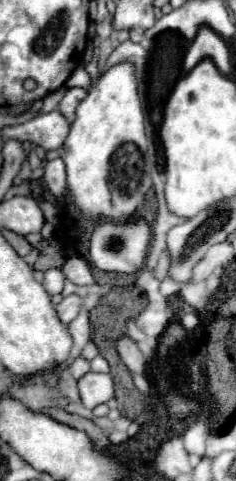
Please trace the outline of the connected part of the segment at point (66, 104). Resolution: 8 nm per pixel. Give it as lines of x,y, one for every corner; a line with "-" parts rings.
69,88
67,94
63,96
63,100
59,102
59,112
69,120
73,122
75,120
75,108
77,104
87,96
87,90
83,88

